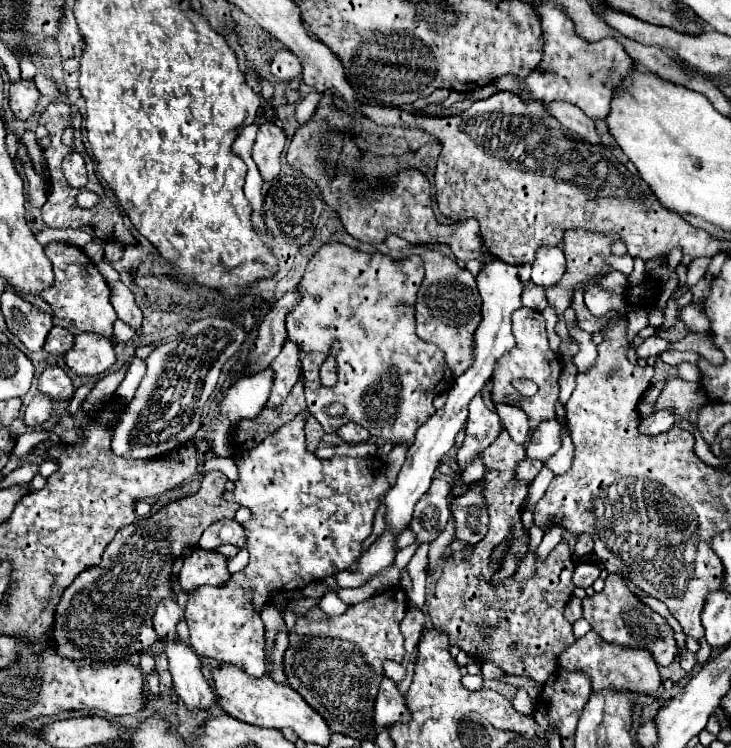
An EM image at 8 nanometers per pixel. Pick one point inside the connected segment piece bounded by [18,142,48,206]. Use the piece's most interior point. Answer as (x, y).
(37, 194)

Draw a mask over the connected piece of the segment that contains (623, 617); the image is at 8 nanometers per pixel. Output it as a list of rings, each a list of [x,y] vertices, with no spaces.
[[[608,574],[604,590],[590,598],[584,598],[582,606],[584,606],[584,618],[588,620],[592,630],[596,630],[606,642],[630,648],[648,648],[654,660],[662,666],[674,660],[678,646],[670,624],[666,622],[666,618],[662,618],[660,614],[656,614],[652,608],[648,608],[638,600],[634,592],[622,582],[620,574]]]

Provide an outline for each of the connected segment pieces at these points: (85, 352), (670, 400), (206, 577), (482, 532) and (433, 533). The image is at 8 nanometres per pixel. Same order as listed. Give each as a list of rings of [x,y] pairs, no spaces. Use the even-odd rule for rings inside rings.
[[[80,334],[74,348],[64,354],[64,360],[78,376],[102,374],[116,362],[114,342],[98,334]]]
[[[670,376],[662,394],[658,396],[656,408],[658,410],[670,410],[672,414],[680,418],[694,416],[708,400],[704,398],[704,392],[700,390],[700,384],[686,382],[676,376]]]
[[[196,548],[184,558],[184,566],[178,574],[178,582],[184,590],[194,590],[204,584],[224,586],[228,578],[228,556],[204,548]]]
[[[476,482],[470,488],[472,490],[466,494],[454,498],[452,516],[456,520],[456,538],[468,544],[478,544],[488,532],[490,516],[482,484]]]
[[[434,478],[428,492],[418,500],[410,528],[416,532],[416,538],[420,542],[436,540],[438,534],[444,530],[446,520],[450,516],[448,508],[450,490],[452,486],[446,480]]]

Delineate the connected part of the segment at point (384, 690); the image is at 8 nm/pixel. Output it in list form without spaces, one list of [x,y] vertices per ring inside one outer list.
[[[384,676],[378,686],[378,696],[374,702],[374,718],[378,726],[390,726],[394,722],[406,722],[408,710],[404,704],[404,696],[398,692],[396,684]]]

